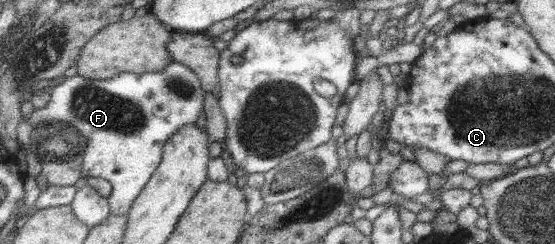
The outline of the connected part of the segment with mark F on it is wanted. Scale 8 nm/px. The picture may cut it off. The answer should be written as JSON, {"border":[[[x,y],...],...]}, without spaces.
{"border":[[[173,60],[160,72],[119,72],[108,80],[70,76],[51,88],[44,108],[34,109],[24,119],[32,128],[40,123],[62,123],[80,132],[86,141],[82,176],[106,179],[111,184],[109,213],[126,217],[132,201],[158,167],[166,140],[180,126],[196,122],[205,96],[194,73]]]}

